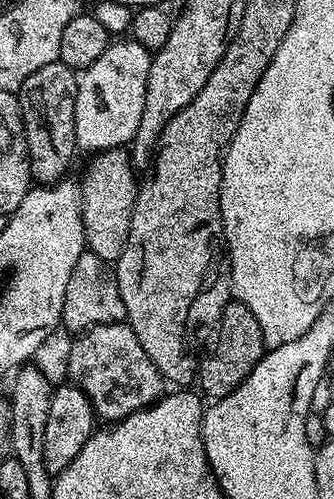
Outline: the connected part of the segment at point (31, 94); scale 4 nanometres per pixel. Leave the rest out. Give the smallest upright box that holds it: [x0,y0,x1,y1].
[17,61,79,183]

